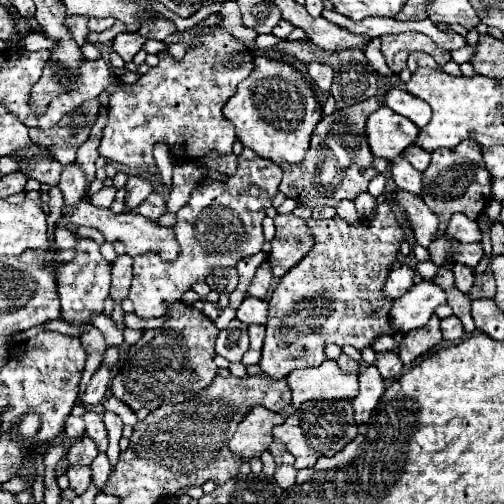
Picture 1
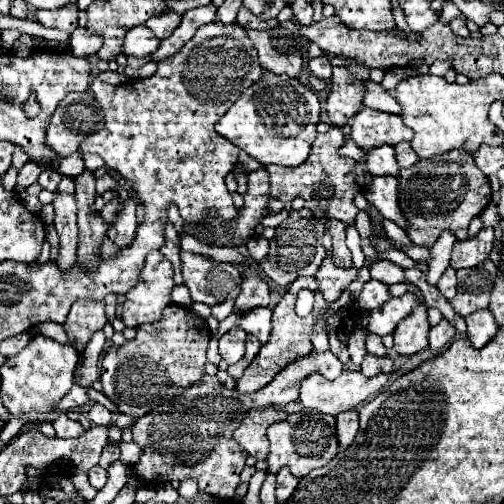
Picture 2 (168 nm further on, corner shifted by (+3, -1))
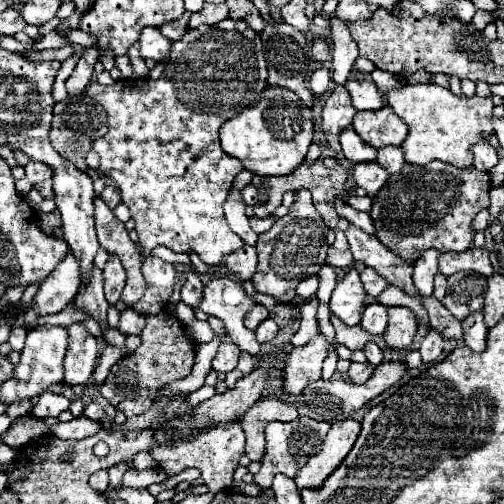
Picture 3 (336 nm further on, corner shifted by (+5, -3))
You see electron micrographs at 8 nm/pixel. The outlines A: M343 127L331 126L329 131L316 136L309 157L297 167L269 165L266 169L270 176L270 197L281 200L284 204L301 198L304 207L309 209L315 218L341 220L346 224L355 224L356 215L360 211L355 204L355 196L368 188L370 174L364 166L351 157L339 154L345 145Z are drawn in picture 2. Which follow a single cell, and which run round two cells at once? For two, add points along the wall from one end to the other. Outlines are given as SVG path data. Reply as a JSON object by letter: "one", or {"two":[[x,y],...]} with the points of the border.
{"A":"one"}

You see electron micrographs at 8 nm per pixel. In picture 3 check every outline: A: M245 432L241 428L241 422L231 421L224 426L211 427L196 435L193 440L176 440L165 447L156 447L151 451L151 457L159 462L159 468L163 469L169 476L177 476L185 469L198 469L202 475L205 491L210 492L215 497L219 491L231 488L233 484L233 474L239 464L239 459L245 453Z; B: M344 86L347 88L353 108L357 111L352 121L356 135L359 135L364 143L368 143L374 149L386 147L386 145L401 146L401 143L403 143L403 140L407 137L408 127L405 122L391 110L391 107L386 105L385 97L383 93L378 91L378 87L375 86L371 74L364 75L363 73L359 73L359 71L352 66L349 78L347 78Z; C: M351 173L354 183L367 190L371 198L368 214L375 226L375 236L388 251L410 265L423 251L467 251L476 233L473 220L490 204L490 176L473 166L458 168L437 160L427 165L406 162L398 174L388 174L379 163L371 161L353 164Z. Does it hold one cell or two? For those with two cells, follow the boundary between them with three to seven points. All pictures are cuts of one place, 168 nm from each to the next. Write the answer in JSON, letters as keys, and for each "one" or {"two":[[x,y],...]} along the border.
{"A":"one","B":{"two":[[385,105],[373,110],[357,111]]},"C":{"two":[[388,174],[386,181],[373,198]]}}

